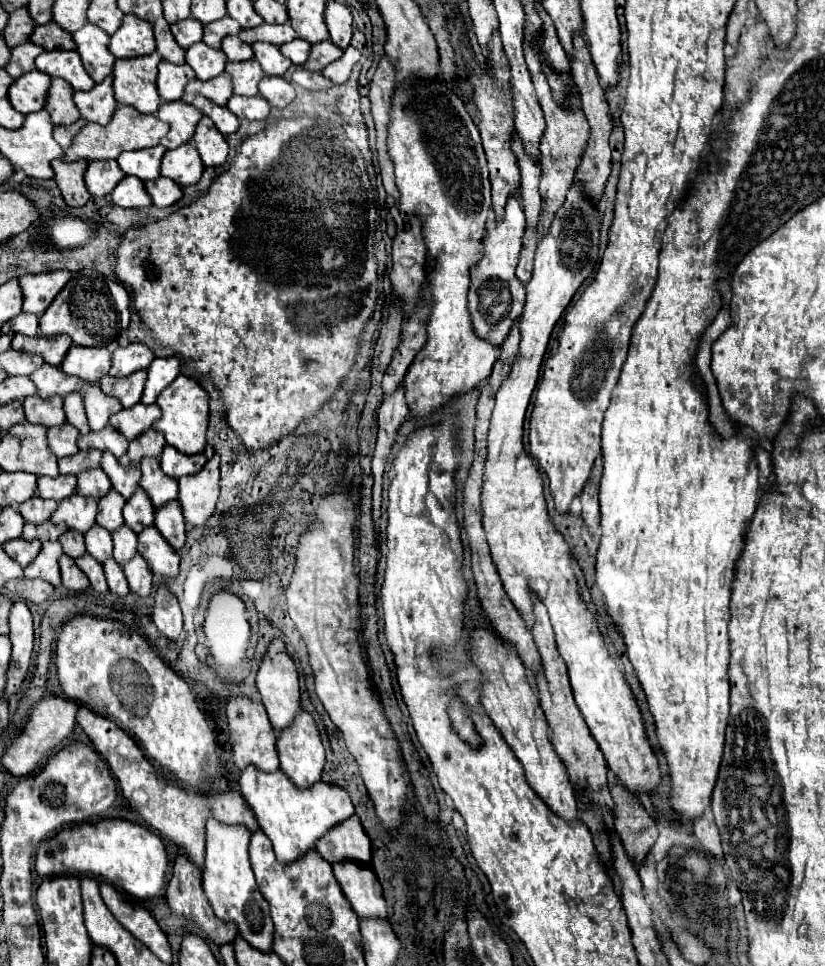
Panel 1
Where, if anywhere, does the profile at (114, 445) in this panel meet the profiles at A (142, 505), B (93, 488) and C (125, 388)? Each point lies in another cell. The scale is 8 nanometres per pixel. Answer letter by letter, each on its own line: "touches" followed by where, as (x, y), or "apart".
A: apart
B: apart
C: apart

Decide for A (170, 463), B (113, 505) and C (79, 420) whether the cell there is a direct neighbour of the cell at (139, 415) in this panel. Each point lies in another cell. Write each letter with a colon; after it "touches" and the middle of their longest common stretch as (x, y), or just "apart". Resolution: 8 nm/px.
A: apart
B: apart
C: apart

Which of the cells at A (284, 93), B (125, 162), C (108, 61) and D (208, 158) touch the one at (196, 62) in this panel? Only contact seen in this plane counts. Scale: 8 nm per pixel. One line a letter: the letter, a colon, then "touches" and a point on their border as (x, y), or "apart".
A: apart
B: apart
C: apart
D: apart

